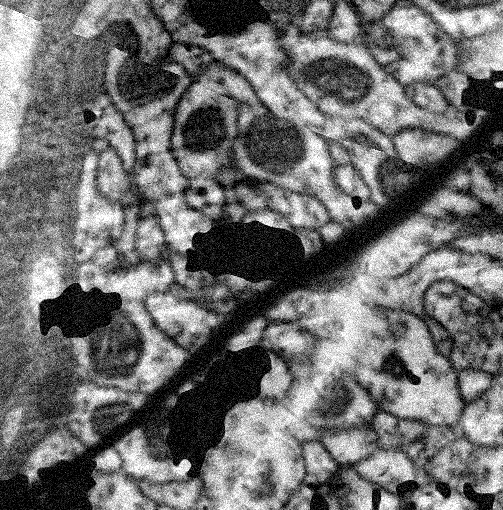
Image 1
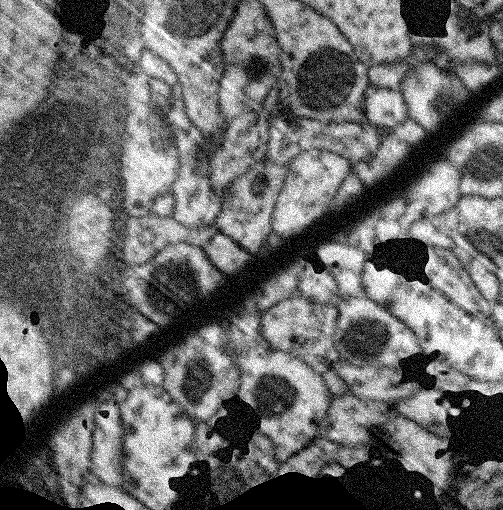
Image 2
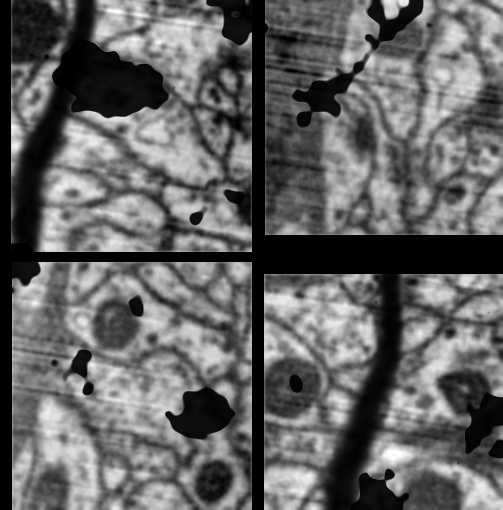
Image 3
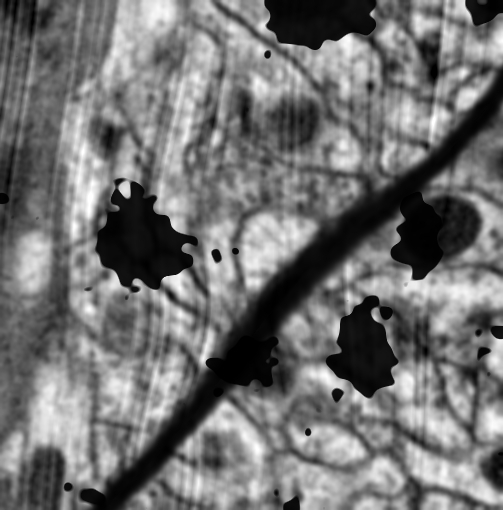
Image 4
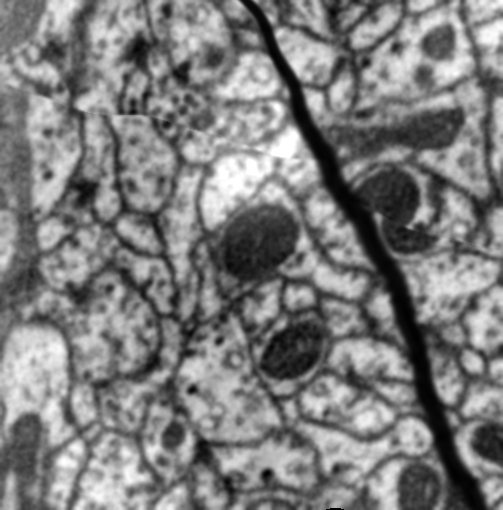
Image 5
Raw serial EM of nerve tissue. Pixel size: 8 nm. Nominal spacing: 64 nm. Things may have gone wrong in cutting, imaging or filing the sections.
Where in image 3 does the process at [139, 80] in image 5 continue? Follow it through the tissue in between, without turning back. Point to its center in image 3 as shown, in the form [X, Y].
[449, 148]

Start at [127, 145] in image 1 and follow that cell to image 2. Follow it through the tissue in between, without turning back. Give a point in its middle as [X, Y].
[196, 202]

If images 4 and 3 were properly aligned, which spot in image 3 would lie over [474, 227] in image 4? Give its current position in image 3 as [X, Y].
[459, 500]

